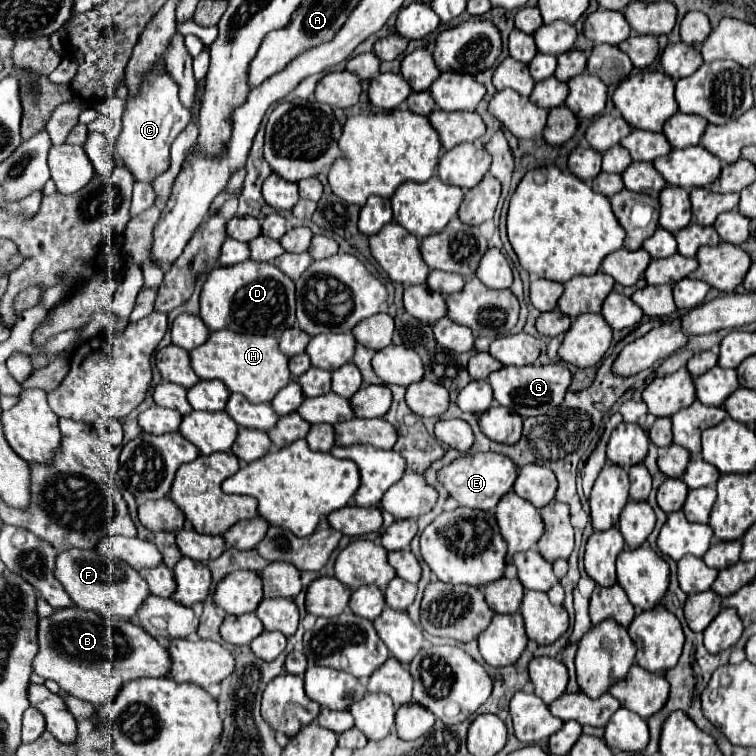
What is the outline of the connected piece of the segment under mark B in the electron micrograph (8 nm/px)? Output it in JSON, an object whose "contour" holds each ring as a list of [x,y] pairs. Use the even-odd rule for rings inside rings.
{"contour":[[[72,606],[70,610],[56,610],[50,618],[40,618],[38,624],[38,658],[34,658],[32,670],[42,676],[54,680],[66,694],[86,700],[94,704],[96,708],[106,706],[116,700],[118,692],[126,686],[126,682],[152,676],[152,678],[164,678],[172,670],[172,660],[168,654],[168,648],[162,646],[156,638],[146,634],[140,624],[126,622],[126,620],[108,620],[98,618],[98,614],[90,614],[88,610],[78,610],[78,606]]]}

